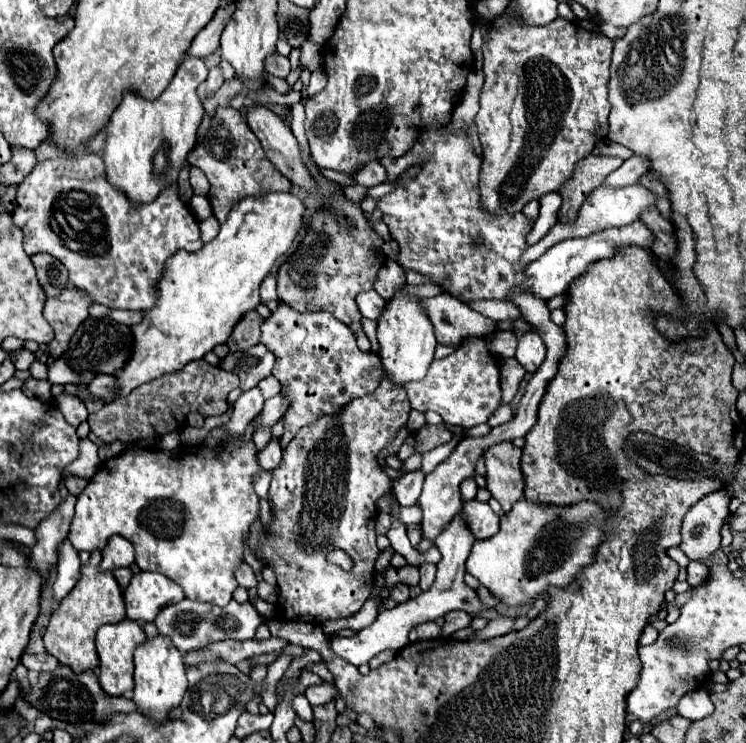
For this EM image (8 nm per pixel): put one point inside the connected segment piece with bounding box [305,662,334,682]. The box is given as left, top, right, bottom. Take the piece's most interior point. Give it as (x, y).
(320, 669)

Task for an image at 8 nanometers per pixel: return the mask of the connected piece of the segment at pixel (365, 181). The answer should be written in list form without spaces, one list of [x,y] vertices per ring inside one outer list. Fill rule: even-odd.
[[[368,163],[364,165],[358,175],[356,175],[356,183],[364,185],[364,187],[374,187],[374,185],[380,185],[380,183],[386,183],[386,171],[380,163]]]

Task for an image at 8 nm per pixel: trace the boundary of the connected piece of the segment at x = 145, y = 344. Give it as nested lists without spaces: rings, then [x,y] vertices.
[[[272,191],[260,197],[248,197],[236,203],[228,215],[228,219],[220,225],[218,235],[210,241],[204,243],[200,251],[178,251],[168,259],[168,265],[164,271],[164,279],[160,281],[160,301],[156,307],[148,309],[144,313],[144,319],[140,325],[134,325],[134,353],[124,371],[116,375],[118,385],[120,385],[120,395],[128,395],[134,387],[148,383],[160,375],[180,371],[186,363],[202,359],[208,351],[212,351],[216,345],[226,343],[230,337],[232,329],[236,323],[252,309],[260,305],[260,295],[258,287],[264,281],[264,277],[270,275],[274,263],[278,257],[286,255],[294,243],[296,237],[302,229],[302,219],[304,219],[306,207],[304,203],[284,191]]]

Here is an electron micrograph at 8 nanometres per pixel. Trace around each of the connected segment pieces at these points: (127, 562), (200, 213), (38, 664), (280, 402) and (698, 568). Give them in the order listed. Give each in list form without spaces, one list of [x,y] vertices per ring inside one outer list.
[[[110,537],[102,549],[100,571],[114,571],[118,567],[130,567],[134,563],[134,547],[124,537]]]
[[[194,195],[190,199],[190,209],[192,209],[192,213],[196,215],[198,221],[204,221],[204,219],[208,219],[212,215],[212,207],[210,207],[208,199],[202,197],[202,195]]]
[[[24,653],[24,655],[22,655],[22,663],[24,663],[30,671],[40,673],[46,657],[48,657],[48,653],[38,653],[38,655],[28,655],[28,653]]]
[[[278,393],[264,403],[264,409],[258,419],[258,427],[260,425],[274,425],[280,417],[284,417],[284,411],[288,411],[288,399],[284,399],[284,395]]]
[[[690,561],[688,565],[688,583],[690,585],[700,585],[708,575],[708,567],[700,561]]]

